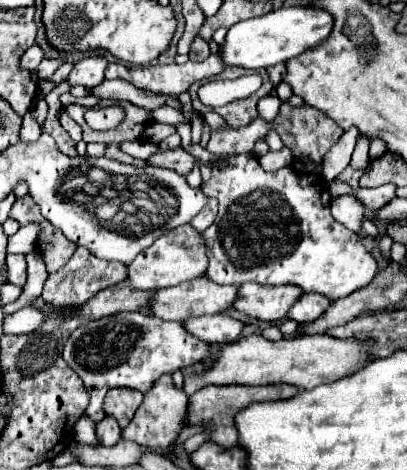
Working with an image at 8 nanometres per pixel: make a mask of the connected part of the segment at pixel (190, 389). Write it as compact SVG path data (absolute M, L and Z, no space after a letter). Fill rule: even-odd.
M250 335L226 343L220 349L220 355L214 359L212 367L204 373L184 377L184 391L190 395L208 385L268 383L288 383L298 389L314 389L322 383L332 383L352 375L354 365L358 365L358 357L362 357L362 363L366 363L366 345L358 345L358 341L334 341L330 335L296 335L280 341L268 341L262 335Z

